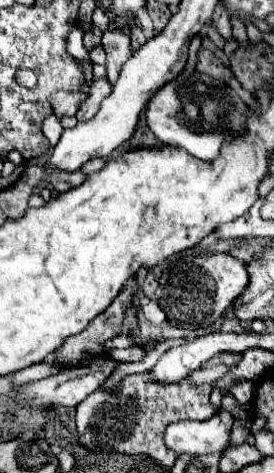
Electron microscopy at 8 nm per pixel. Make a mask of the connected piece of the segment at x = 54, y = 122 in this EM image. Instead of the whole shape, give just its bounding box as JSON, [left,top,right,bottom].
[43,115,63,145]

